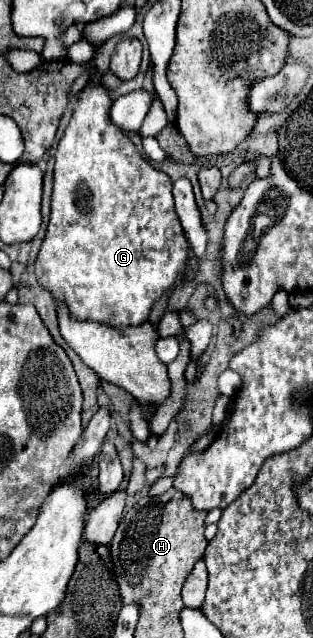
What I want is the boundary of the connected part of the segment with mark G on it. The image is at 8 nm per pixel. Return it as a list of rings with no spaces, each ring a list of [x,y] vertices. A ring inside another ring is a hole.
[[[90,82],[76,100],[74,106],[74,114],[72,120],[58,144],[58,152],[56,152],[56,166],[54,166],[54,194],[52,194],[52,214],[50,214],[50,224],[48,224],[48,232],[44,238],[44,244],[40,248],[38,260],[36,260],[36,276],[40,280],[40,284],[56,298],[56,300],[66,300],[66,304],[70,304],[70,312],[74,312],[74,316],[82,318],[82,320],[98,320],[98,322],[106,322],[114,328],[118,326],[126,326],[126,324],[142,324],[152,310],[152,304],[170,288],[178,288],[182,284],[184,278],[184,268],[188,262],[188,244],[180,226],[180,220],[174,212],[174,198],[172,198],[172,182],[170,178],[156,170],[154,166],[150,166],[140,152],[136,150],[136,146],[132,144],[132,140],[110,122],[108,116],[110,114],[110,106],[112,106],[112,98],[106,92],[102,82]]]

